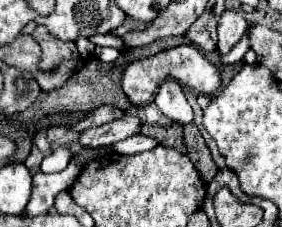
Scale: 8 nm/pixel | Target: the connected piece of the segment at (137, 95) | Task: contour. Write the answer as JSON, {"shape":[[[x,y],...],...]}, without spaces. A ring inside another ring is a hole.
{"shape":[[[191,45],[177,46],[169,50],[163,50],[151,56],[151,58],[131,62],[125,68],[121,82],[123,82],[123,90],[125,90],[127,98],[133,104],[143,106],[143,104],[153,102],[153,98],[157,94],[157,88],[161,86],[161,82],[166,80],[177,80],[179,84],[189,86],[197,94],[215,94],[219,90],[219,86],[221,86],[219,70],[197,48],[193,48]],[[183,72],[187,72],[187,74],[183,74]]]}

